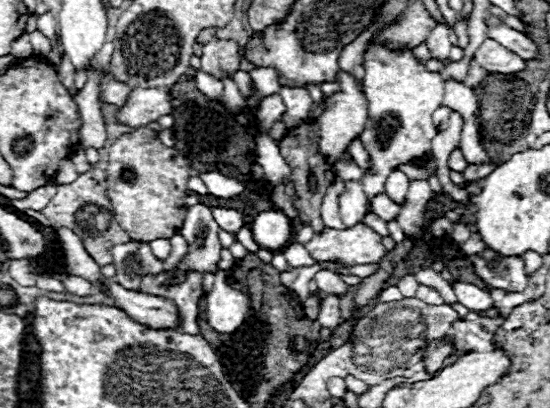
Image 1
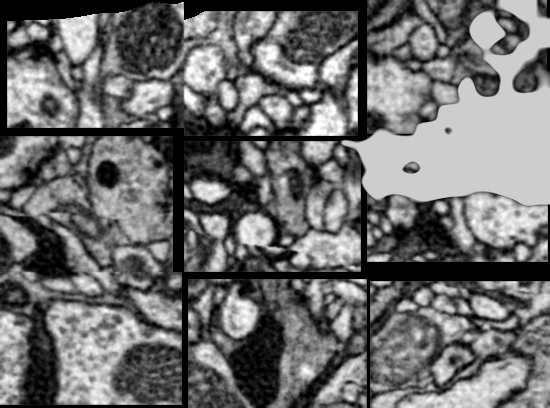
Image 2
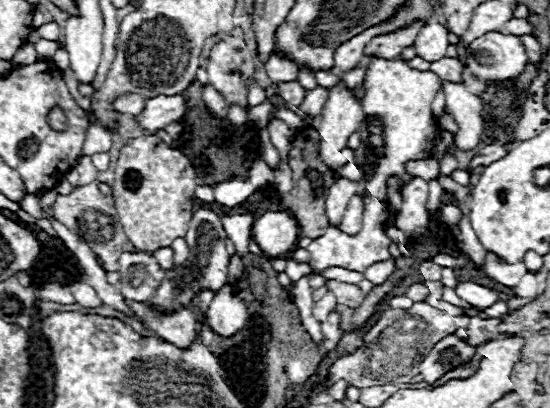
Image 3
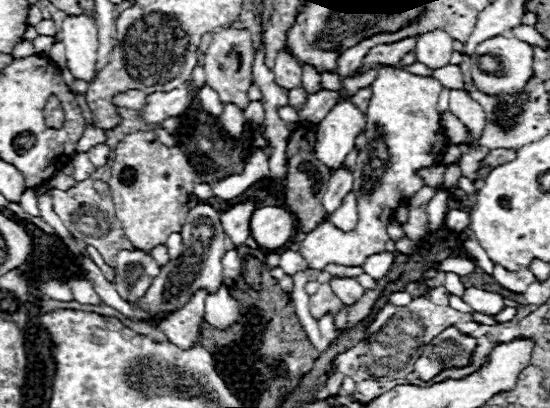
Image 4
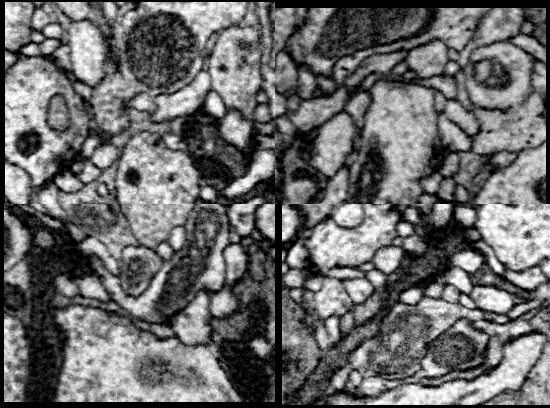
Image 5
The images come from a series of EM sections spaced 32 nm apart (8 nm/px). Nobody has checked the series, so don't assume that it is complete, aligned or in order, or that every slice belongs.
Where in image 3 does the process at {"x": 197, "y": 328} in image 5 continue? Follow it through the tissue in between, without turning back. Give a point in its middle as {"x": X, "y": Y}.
{"x": 183, "y": 329}

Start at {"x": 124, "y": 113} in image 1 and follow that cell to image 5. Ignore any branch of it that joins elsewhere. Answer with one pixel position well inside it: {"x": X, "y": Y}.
{"x": 180, "y": 105}

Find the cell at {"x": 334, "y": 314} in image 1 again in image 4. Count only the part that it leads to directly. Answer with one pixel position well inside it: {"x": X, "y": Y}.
{"x": 326, "y": 325}

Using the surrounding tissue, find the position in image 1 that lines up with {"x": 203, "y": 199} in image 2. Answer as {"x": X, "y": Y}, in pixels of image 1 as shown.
{"x": 219, "y": 195}

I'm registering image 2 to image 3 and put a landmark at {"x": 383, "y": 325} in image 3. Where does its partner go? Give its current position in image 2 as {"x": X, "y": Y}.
{"x": 392, "y": 330}

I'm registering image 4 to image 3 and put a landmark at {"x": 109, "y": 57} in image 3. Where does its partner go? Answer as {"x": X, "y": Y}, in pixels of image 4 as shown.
{"x": 105, "y": 52}

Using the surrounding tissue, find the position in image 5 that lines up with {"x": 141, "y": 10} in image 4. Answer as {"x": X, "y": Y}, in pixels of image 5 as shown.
{"x": 145, "y": 11}

